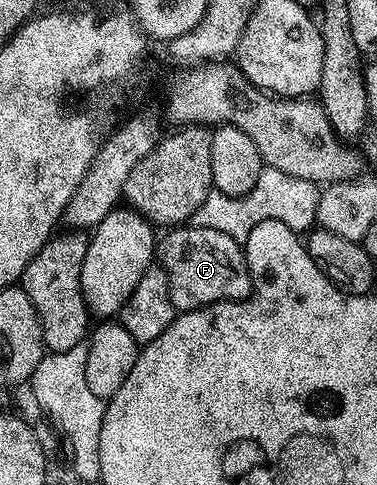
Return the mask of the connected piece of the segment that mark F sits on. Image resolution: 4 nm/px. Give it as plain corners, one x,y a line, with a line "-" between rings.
196,224
189,227
174,227
167,233
170,234
160,241
160,268
168,275
172,303
178,313
203,309
206,305
216,305
221,301
245,301
250,296
252,292
250,268
246,265
246,254
239,242
233,241
226,233
205,229
203,225

